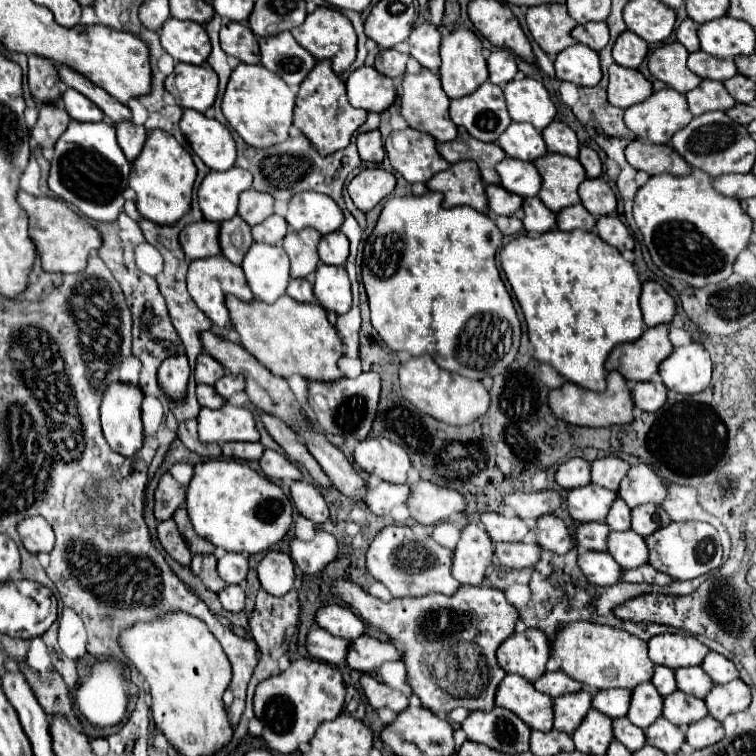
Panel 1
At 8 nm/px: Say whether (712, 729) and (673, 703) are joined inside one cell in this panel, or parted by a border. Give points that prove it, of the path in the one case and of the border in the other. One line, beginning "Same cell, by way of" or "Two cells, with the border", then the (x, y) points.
Two cells, with the border (686, 730), (691, 723), (698, 722), (699, 719), (705, 718), (709, 715)

